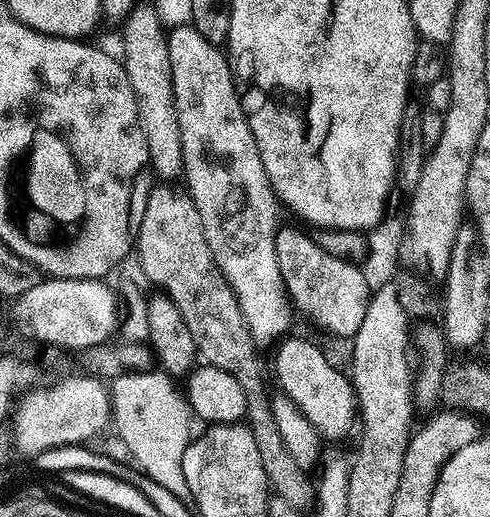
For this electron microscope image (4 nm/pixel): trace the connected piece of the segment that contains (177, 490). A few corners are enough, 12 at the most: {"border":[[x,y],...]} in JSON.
{"border":[[165,371],[108,389],[125,463],[186,500],[202,424]]}

